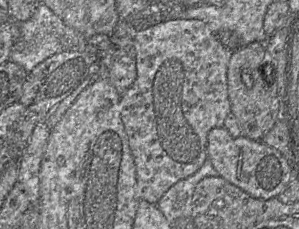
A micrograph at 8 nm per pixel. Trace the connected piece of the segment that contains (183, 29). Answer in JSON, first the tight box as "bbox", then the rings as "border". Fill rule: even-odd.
{"bbox":[119,19,232,204],"border":[[[167,19],[138,30],[132,37],[135,49],[136,78],[124,91],[119,100],[119,113],[127,136],[128,146],[134,161],[138,183],[138,200],[156,204],[163,194],[181,179],[187,178],[199,170],[207,159],[207,136],[212,128],[223,127],[226,116],[230,113],[230,100],[227,86],[228,62],[232,51],[224,47],[206,23],[198,19]]]}

